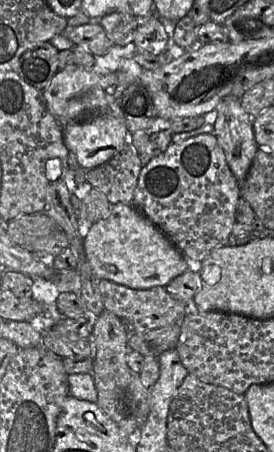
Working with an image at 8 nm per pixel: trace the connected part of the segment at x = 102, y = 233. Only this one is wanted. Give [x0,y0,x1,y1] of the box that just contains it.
[83,204,192,289]

